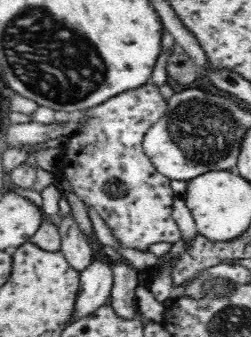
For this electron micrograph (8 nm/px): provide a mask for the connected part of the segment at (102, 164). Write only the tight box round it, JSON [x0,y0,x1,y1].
[54,82,182,251]

